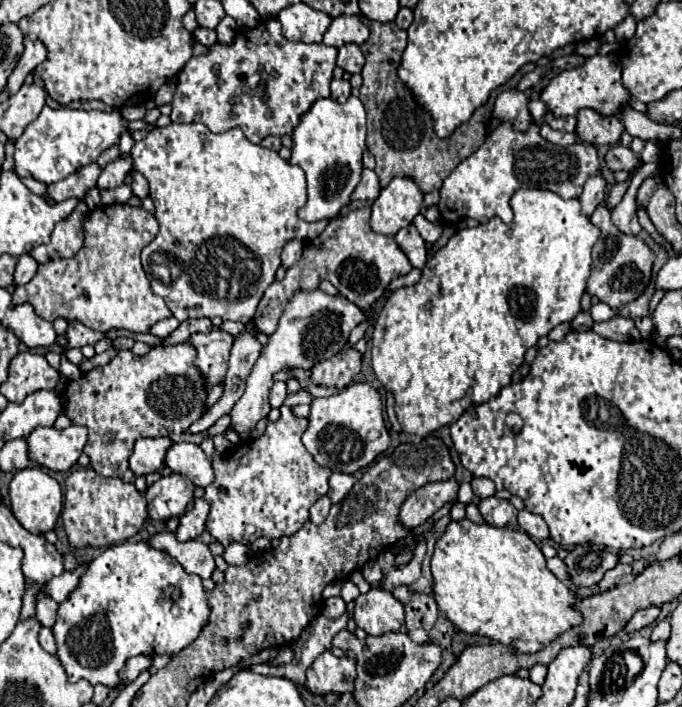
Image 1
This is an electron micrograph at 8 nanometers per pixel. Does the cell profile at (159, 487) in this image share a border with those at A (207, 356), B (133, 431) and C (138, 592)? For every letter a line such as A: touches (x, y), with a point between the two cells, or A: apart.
A: apart
B: apart
C: apart

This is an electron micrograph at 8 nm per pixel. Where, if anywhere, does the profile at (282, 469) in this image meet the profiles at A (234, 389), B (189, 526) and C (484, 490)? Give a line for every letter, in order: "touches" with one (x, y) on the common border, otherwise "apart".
A: apart
B: touches (209, 511)
C: apart

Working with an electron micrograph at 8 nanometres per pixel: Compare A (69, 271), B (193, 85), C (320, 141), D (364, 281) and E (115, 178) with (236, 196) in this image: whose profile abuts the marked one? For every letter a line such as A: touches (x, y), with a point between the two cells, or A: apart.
A: touches (144, 270)
B: touches (218, 132)
C: touches (306, 196)
D: touches (260, 300)
E: touches (132, 161)

